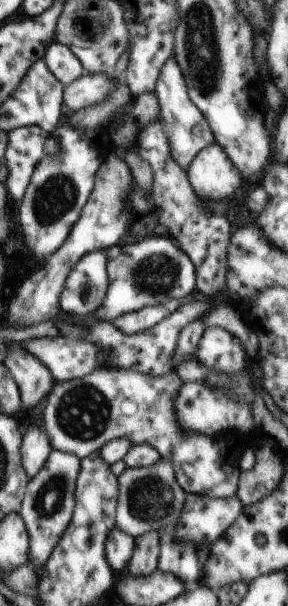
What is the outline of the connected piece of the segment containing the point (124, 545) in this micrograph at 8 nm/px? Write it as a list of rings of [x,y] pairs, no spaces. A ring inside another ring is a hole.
[[[116,525],[111,528],[105,541],[105,558],[114,571],[126,572],[135,551],[135,538]]]

